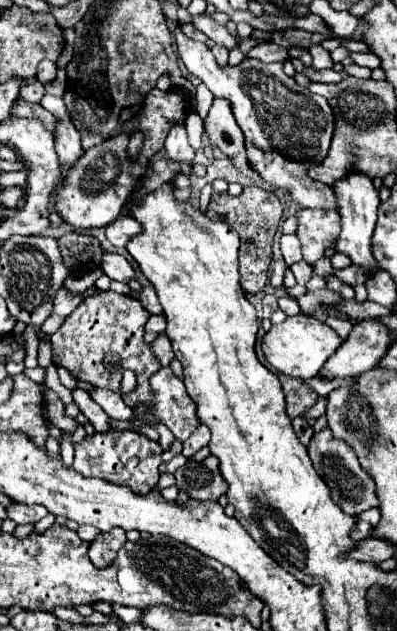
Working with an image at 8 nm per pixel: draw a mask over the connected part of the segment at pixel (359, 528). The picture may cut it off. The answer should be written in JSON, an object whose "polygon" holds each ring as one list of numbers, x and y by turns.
{"polygon":[[358,521,354,531,352,531,352,539,358,543,358,541,364,541,368,537,372,537,372,525,366,521]]}

